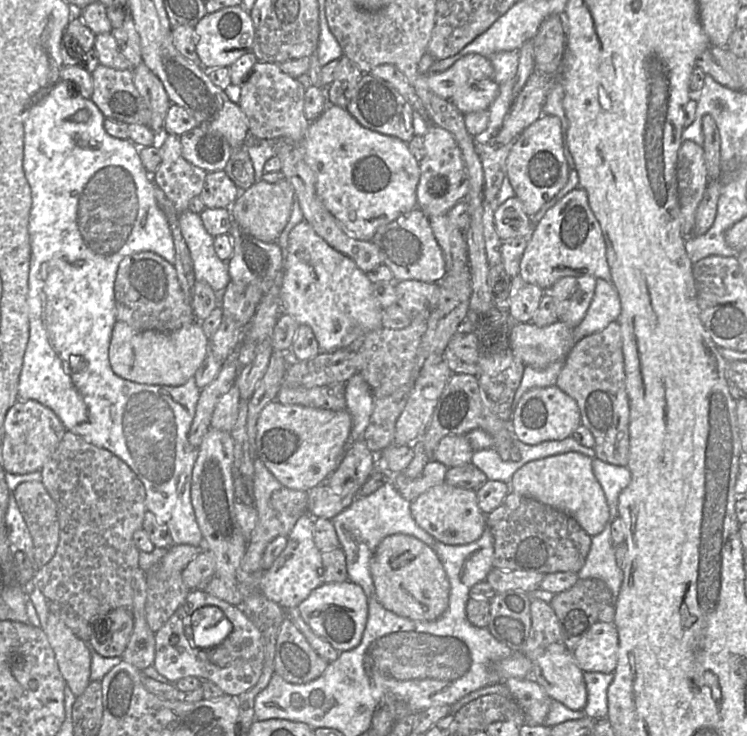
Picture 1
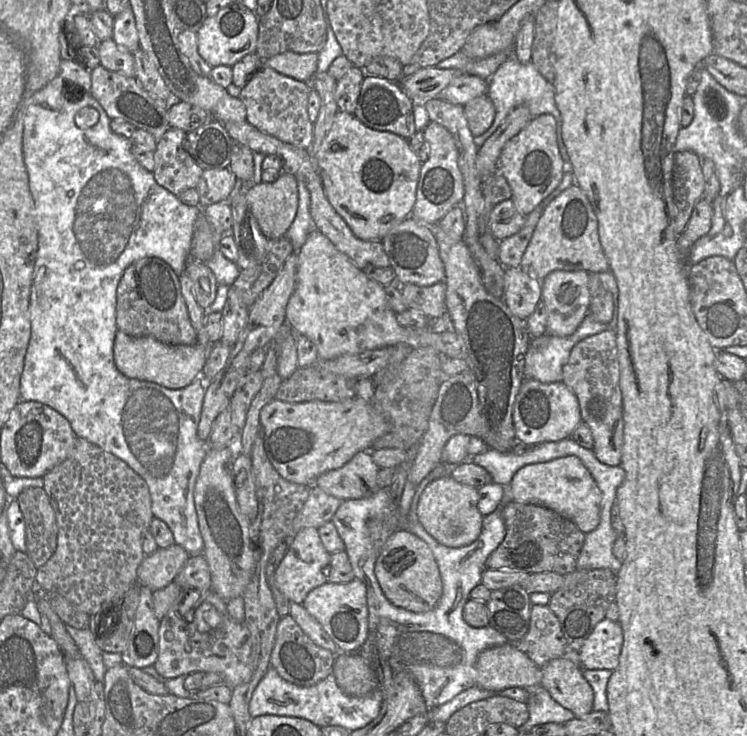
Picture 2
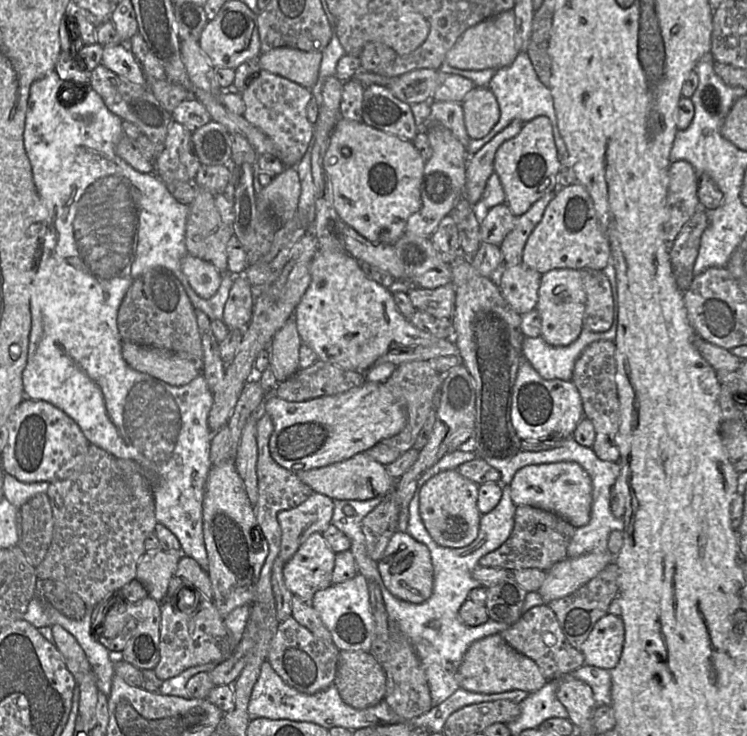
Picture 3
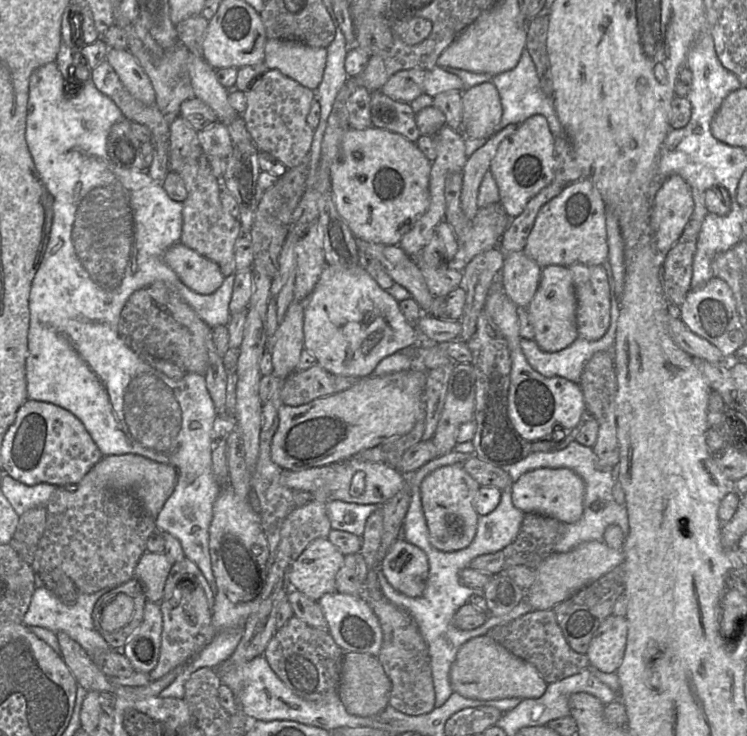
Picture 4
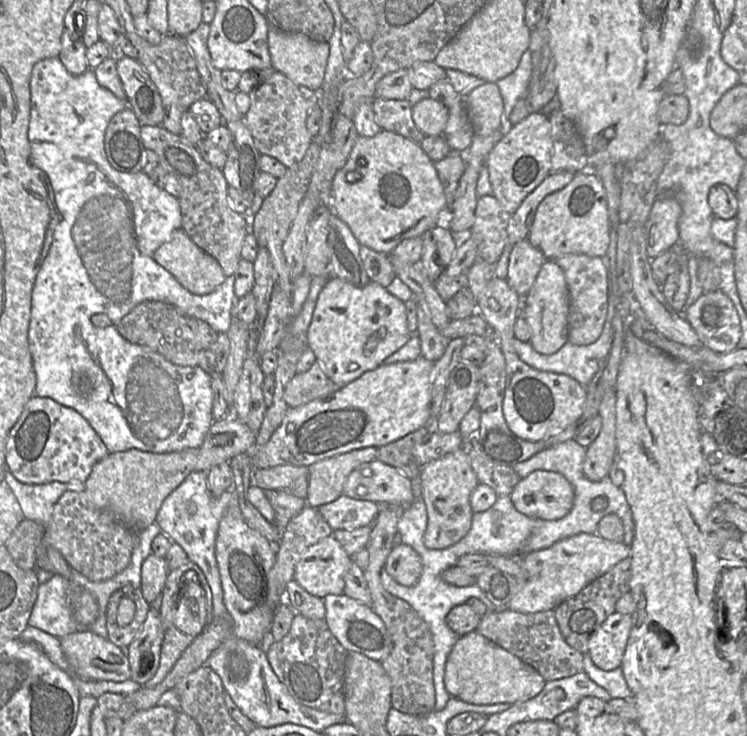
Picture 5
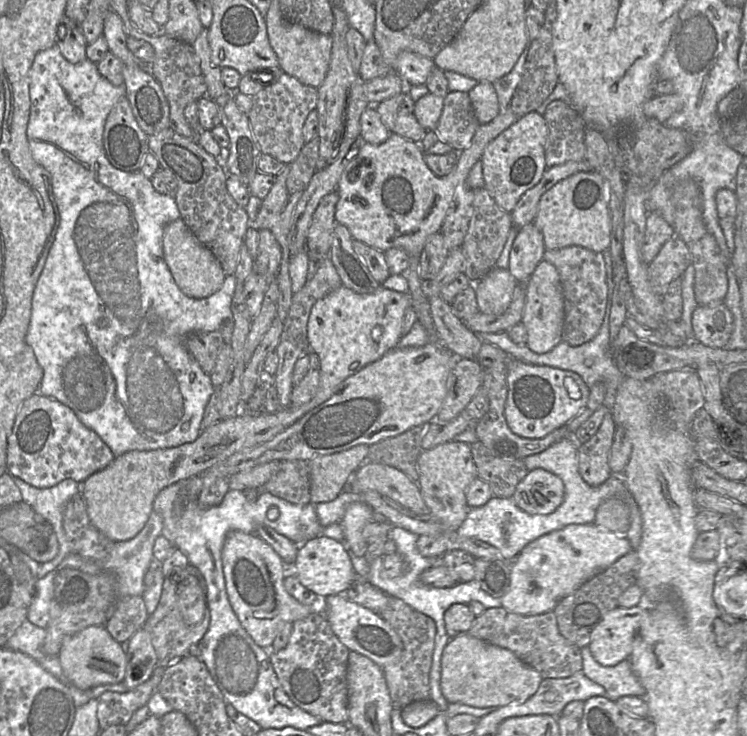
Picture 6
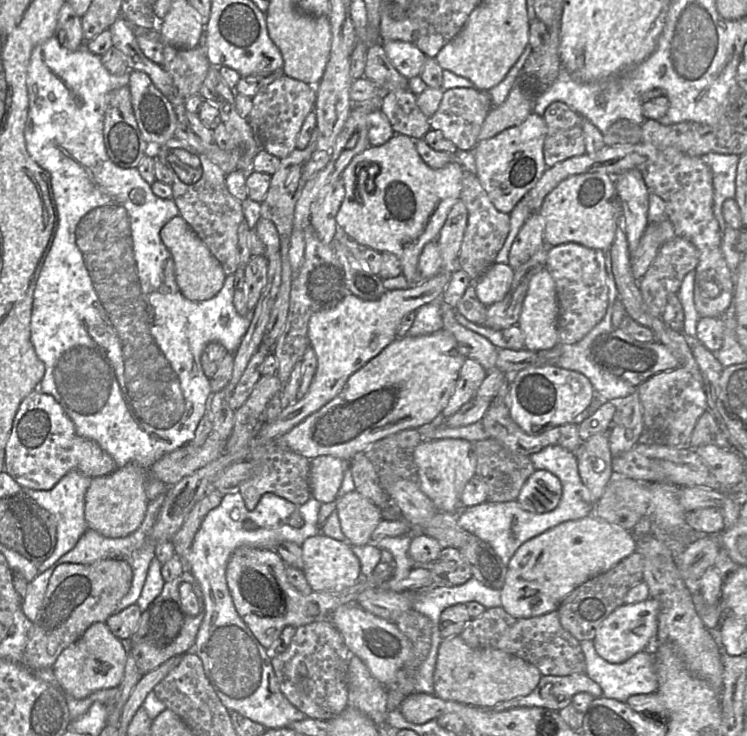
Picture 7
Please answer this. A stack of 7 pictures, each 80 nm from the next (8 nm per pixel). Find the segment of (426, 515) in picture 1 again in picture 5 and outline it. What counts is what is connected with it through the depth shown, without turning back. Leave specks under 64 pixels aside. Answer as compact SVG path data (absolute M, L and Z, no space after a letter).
M459 448L422 466L419 481L428 516L424 545L433 550L446 549L465 537L472 524L474 512L470 497L479 481L471 467L467 450Z

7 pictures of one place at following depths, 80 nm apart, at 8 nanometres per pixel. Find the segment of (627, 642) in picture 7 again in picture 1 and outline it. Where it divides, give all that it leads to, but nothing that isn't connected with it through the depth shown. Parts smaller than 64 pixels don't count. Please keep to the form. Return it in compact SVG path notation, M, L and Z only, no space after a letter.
M597 621L581 638L572 655L583 672L614 672L617 665L618 632L613 623Z

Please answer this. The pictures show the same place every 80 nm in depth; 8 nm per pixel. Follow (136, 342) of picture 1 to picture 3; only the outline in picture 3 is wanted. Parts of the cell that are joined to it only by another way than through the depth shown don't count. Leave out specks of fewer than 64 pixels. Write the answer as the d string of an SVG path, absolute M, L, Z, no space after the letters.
M123 342L122 356L132 369L171 386L184 386L201 374L195 361L162 349Z

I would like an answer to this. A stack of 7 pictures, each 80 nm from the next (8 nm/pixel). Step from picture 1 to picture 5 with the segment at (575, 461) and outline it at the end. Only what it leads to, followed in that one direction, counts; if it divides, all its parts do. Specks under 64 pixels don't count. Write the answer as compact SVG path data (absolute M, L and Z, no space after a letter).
M535 470L516 484L510 498L515 509L528 517L557 520L571 510L574 490L560 473Z

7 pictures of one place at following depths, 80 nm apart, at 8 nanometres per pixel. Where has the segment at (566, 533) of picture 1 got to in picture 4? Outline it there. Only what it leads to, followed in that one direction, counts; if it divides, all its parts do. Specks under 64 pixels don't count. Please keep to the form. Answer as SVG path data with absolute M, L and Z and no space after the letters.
M534 512L525 513L520 530L512 543L500 551L483 554L474 558L469 568L486 574L498 574L517 565L536 569L545 558L554 553L554 546L565 533L565 524L568 523L563 523L551 516Z

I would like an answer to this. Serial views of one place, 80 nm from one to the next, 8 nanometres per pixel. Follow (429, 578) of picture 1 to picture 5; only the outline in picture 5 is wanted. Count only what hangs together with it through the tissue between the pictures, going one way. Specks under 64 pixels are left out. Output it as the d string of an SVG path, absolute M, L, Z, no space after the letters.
M402 543L392 548L384 568L397 583L407 587L415 586L423 571L419 554Z

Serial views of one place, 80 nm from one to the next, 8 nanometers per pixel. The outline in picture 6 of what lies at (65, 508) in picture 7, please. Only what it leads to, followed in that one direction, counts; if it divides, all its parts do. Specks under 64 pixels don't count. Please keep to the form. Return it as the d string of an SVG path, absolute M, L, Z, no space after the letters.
M17 477L12 478L21 492L22 500L52 525L58 540L57 555L52 560L40 564L37 574L37 578L40 579L53 571L69 553L72 553L72 543L63 529L62 514L65 505L81 494L81 484L72 479L65 479L55 486L38 488Z

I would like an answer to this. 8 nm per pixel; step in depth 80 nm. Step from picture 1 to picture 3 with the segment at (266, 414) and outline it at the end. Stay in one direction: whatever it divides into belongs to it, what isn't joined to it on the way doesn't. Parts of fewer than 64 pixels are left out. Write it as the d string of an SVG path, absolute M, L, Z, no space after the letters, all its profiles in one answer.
M366 380L347 392L302 402L288 402L269 396L262 411L270 416L273 432L269 439L272 459L297 475L300 471L324 467L352 458L400 433L407 422L401 403L385 383Z

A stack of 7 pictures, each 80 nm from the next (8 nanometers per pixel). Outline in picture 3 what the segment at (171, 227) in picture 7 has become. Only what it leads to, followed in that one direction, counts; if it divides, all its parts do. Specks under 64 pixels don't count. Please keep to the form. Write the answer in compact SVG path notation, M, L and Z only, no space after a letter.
M190 254L182 258L181 269L187 277L190 287L203 299L212 298L221 285L222 274L217 268Z

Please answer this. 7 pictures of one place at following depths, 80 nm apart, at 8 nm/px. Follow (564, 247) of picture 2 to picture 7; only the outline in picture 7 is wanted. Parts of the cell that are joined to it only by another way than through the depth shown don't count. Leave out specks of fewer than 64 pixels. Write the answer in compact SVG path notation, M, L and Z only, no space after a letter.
M601 172L582 173L561 181L547 196L538 210L545 222L544 242L555 247L564 243L577 243L591 249L609 251L618 218L622 215L615 179Z

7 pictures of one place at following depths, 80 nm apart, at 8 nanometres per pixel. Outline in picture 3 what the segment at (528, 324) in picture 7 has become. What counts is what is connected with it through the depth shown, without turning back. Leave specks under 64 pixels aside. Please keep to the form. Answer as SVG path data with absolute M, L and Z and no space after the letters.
M569 268L552 269L541 275L536 310L541 318L541 335L551 346L568 346L580 335L583 327L586 293L580 270Z

